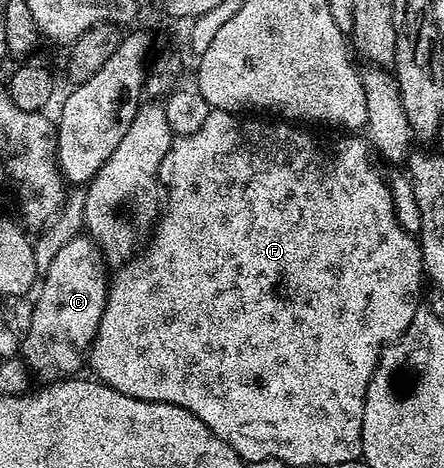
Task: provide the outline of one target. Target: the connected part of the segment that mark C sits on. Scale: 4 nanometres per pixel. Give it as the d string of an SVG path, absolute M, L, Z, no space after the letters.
M83 236L72 237L65 245L58 246L56 254L49 259L48 266L45 269L43 266L42 276L38 281L38 292L35 294L36 302L33 303L32 314L28 317L28 330L22 333L19 356L23 357L24 364L35 376L37 373L41 377L39 380L44 383L67 379L85 368L88 349L92 345L92 340L96 338L98 323L108 302L110 265L105 260L100 246L91 236Z

